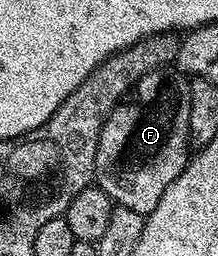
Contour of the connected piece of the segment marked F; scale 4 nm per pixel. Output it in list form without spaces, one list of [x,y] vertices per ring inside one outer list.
[[[161,68],[142,76],[142,80],[136,82],[130,97],[121,101],[120,105],[110,112],[98,140],[94,182],[107,192],[116,206],[125,206],[130,208],[130,212],[147,216],[154,208],[158,208],[162,192],[166,192],[166,188],[170,188],[170,184],[174,184],[177,176],[184,171],[190,157],[188,129],[191,99],[192,83],[189,75],[176,68]]]

